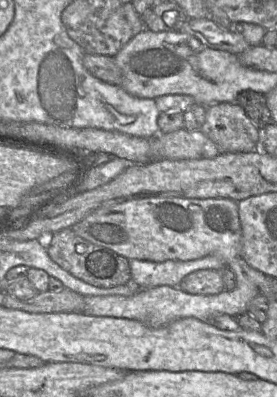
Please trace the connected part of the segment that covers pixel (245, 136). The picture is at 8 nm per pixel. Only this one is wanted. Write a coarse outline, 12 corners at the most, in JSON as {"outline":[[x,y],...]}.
{"outline":[[236,103],[207,107],[201,130],[221,153],[260,148],[261,130]]}

